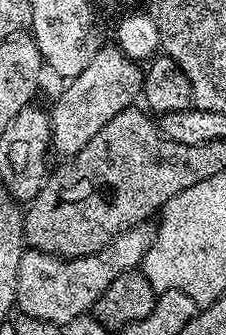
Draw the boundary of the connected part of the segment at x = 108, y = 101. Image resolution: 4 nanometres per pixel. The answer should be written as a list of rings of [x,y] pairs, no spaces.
[[[116,43],[102,44],[101,50],[91,63],[66,84],[69,86],[58,95],[53,109],[48,110],[52,152],[57,152],[61,159],[68,159],[75,156],[83,147],[87,147],[87,143],[91,143],[91,139],[95,135],[99,135],[99,131],[103,127],[107,127],[107,123],[111,123],[111,119],[115,119],[115,115],[119,115],[119,111],[130,108],[140,98],[144,78],[142,66],[138,62],[132,61]]]

